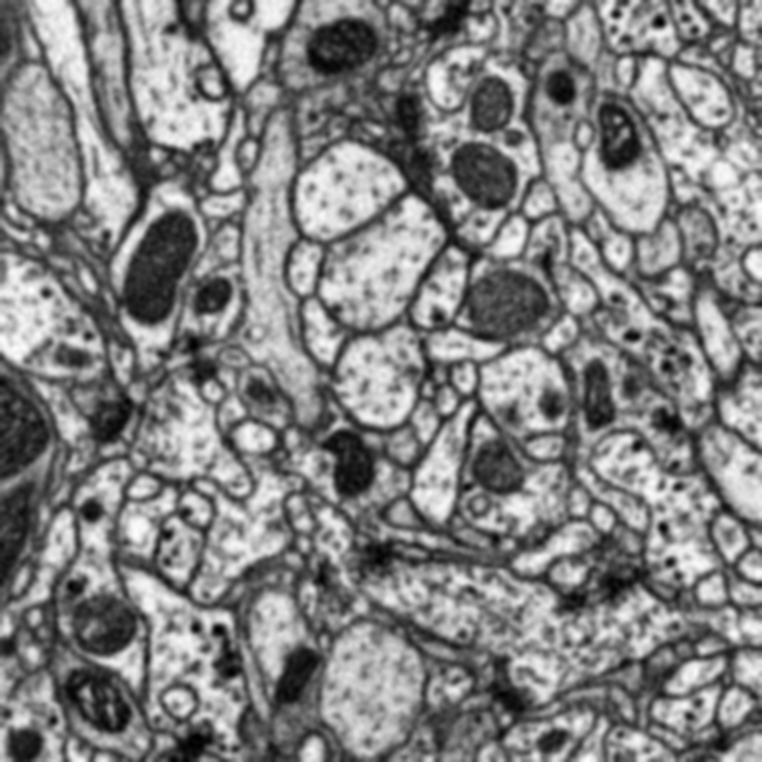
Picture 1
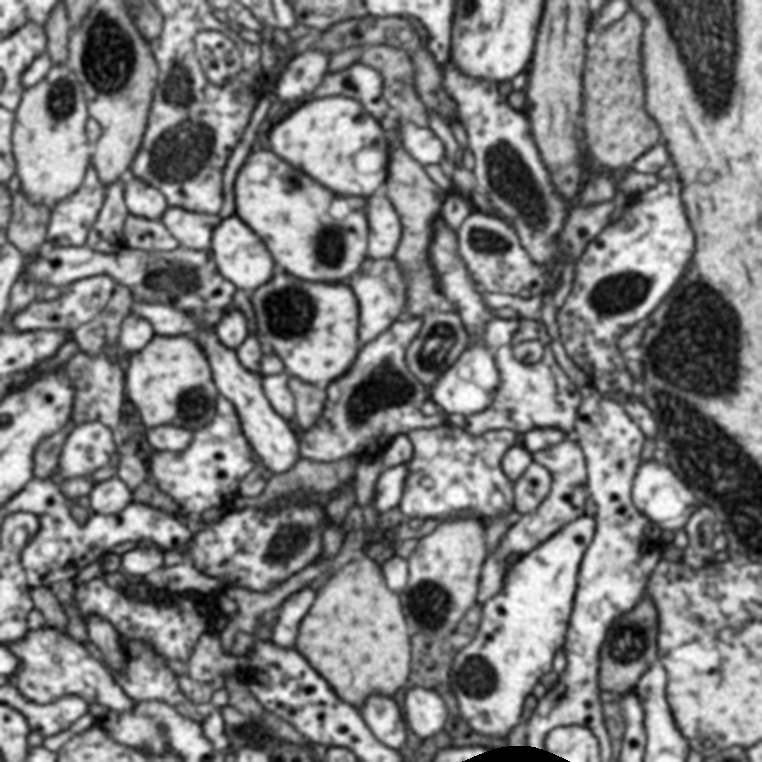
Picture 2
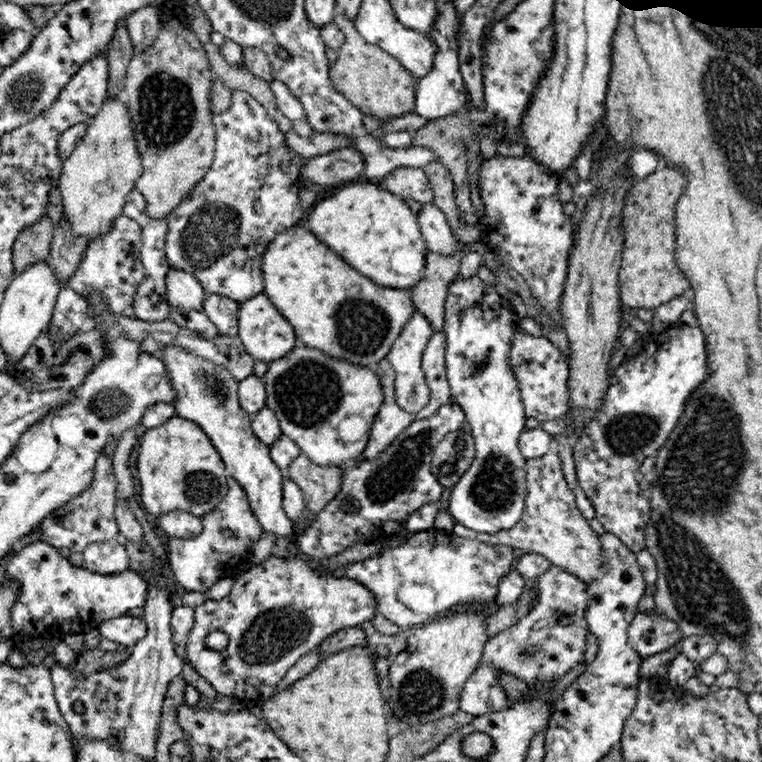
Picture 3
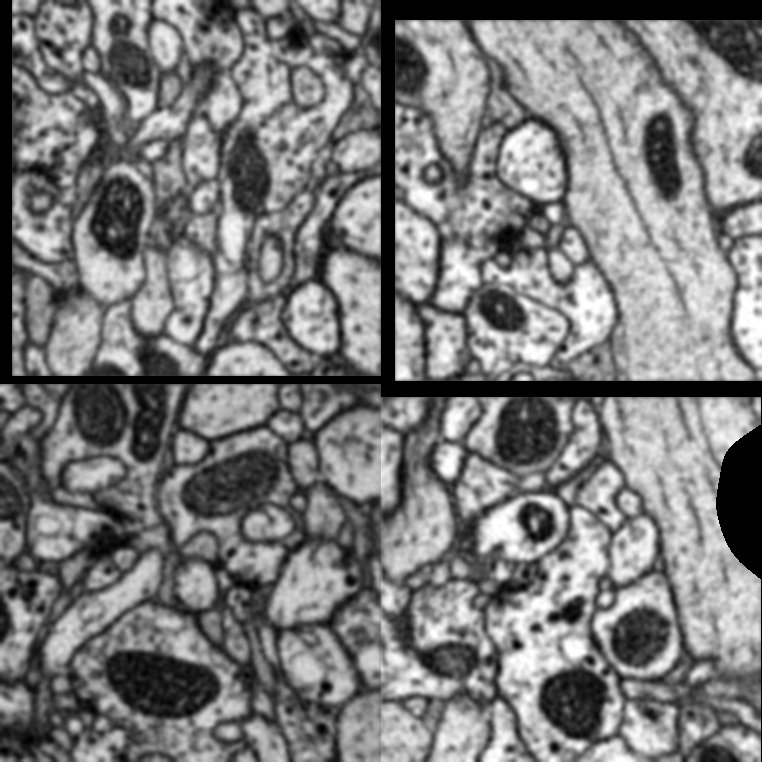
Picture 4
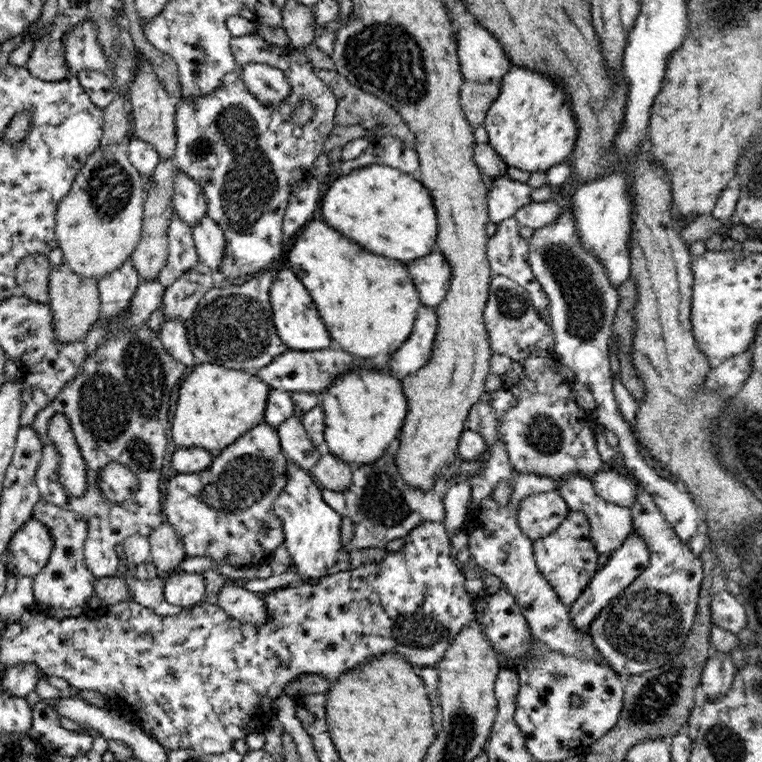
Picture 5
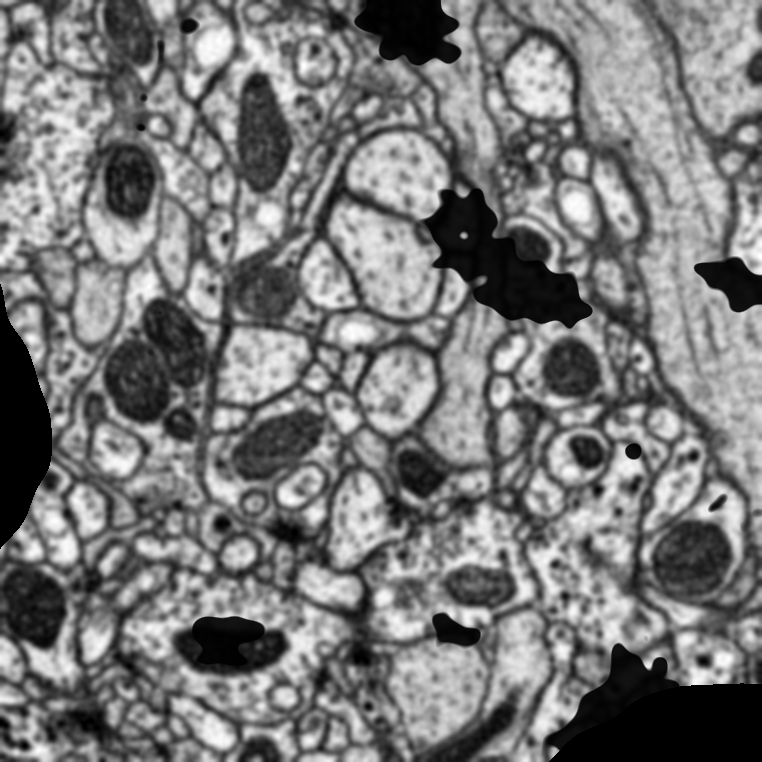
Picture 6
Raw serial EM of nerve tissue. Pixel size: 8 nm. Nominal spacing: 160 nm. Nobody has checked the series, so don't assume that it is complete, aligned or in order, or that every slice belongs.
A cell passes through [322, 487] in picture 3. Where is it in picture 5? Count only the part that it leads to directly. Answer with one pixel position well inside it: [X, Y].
[331, 473]

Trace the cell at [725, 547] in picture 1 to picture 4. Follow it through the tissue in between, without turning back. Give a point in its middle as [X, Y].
[56, 533]

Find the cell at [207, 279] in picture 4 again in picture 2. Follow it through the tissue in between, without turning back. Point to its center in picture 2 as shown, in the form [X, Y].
[136, 332]

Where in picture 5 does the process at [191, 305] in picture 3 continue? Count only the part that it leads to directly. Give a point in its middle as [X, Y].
[190, 203]

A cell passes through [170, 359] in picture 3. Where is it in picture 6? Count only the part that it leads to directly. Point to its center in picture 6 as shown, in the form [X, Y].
[361, 518]

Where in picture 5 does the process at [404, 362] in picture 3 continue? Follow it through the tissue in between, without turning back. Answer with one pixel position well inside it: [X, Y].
[432, 275]

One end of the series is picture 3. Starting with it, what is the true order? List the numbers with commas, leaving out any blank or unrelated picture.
3, 2, 1, 5, 6, 4

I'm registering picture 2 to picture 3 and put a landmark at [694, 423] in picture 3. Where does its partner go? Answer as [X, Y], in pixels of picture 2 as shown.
[675, 285]

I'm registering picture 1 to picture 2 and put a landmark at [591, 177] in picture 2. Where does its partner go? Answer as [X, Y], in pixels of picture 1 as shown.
[90, 241]

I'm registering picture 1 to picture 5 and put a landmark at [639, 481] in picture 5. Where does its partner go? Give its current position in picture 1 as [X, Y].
[103, 476]

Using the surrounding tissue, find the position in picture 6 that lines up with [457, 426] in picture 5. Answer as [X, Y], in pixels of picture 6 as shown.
[493, 376]

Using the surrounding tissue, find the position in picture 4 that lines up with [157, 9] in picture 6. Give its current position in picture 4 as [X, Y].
[158, 32]

